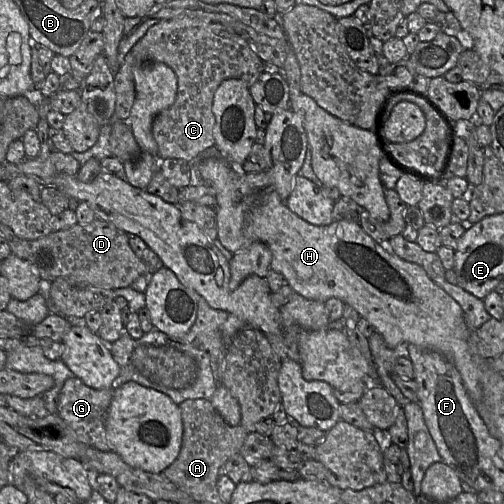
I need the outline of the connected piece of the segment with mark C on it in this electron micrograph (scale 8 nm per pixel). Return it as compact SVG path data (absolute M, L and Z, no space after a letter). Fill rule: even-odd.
M187 16L160 20L150 27L146 34L132 47L115 73L114 90L116 104L114 118L117 120L124 121L129 118L135 101L134 67L152 62L167 64L175 72L178 81L177 95L174 103L157 114L153 120L152 134L158 145L158 158L182 159L189 163L200 160L201 155L206 150L215 146L213 100L214 94L221 82L229 78L236 78L243 81L250 88L264 71L264 62L249 43L220 23L203 21Z

